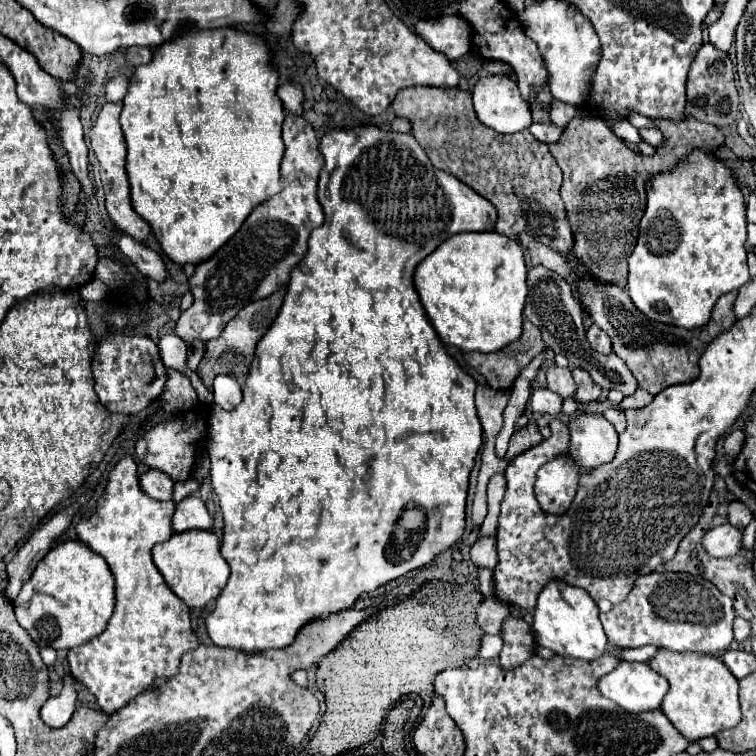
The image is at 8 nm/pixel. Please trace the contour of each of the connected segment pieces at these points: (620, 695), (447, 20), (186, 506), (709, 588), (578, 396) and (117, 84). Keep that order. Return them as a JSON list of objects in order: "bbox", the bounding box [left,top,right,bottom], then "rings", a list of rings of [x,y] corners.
[{"bbox":[597,662,669,714],"rings":[[[621,662],[613,672],[601,676],[597,688],[605,698],[617,702],[627,712],[639,714],[659,708],[669,684],[663,676],[653,672],[649,664]]]},{"bbox":[415,16,471,60],"rings":[[[443,16],[437,20],[421,20],[415,32],[437,52],[449,60],[457,60],[471,48],[471,28],[461,16]]]},{"bbox":[171,496,213,534],"rings":[[[187,496],[177,504],[171,528],[177,534],[185,530],[213,530],[213,518],[209,516],[209,510],[201,498]]]},{"bbox":[601,572,733,654],"rings":[[[651,572],[649,576],[641,576],[633,592],[629,592],[627,600],[613,606],[607,614],[601,614],[603,630],[613,646],[619,648],[639,648],[639,646],[657,646],[675,652],[703,652],[703,654],[719,654],[729,650],[733,642],[733,602],[725,594],[721,594],[711,582],[701,576],[691,574],[671,574],[671,572]]]},{"bbox":[573,368,601,402],"rings":[[[573,368],[573,378],[577,382],[577,392],[573,398],[577,402],[591,402],[591,400],[599,398],[601,388],[597,388],[597,384],[593,384],[593,378],[589,376],[589,372],[585,372],[581,368]]]},{"bbox":[105,76,127,102],"rings":[[[117,76],[113,80],[109,80],[109,84],[105,86],[105,100],[107,102],[121,102],[125,96],[125,88],[127,88],[127,78],[125,76]]]}]

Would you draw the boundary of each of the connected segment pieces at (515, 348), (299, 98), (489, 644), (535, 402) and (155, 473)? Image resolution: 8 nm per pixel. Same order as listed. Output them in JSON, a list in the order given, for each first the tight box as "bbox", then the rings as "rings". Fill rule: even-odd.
[{"bbox":[465,320,545,388],"rings":[[[525,320],[523,324],[523,334],[519,340],[511,342],[499,352],[483,354],[483,352],[467,352],[465,360],[481,372],[491,388],[511,388],[515,378],[521,374],[521,370],[545,350],[541,332],[537,326],[529,324]]]},{"bbox":[277,82,303,116],"rings":[[[287,82],[279,86],[277,96],[281,98],[287,112],[301,116],[303,114],[303,86],[297,82]]]},{"bbox":[477,636,503,660],"rings":[[[483,636],[477,658],[479,658],[479,660],[493,660],[493,658],[499,656],[501,646],[503,646],[501,636]]]},{"bbox":[531,388,561,414],"rings":[[[537,388],[531,394],[531,408],[533,412],[547,412],[547,414],[559,414],[561,412],[561,396],[551,392],[549,388]]]},{"bbox":[139,470,173,500],"rings":[[[147,470],[145,474],[139,476],[139,484],[141,484],[141,490],[153,498],[153,500],[171,500],[171,494],[173,494],[173,480],[159,472],[159,470]]]}]

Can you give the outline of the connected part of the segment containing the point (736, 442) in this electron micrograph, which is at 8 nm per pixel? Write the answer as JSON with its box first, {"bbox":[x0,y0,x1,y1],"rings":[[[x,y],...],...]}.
{"bbox":[723,428,743,458],"rings":[[[737,428],[737,430],[733,430],[733,432],[725,438],[723,450],[725,450],[727,456],[735,458],[735,456],[741,452],[741,446],[743,446],[743,432]]]}

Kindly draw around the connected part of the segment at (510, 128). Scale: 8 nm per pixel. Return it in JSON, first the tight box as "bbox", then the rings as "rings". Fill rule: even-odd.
{"bbox":[473,76,533,134],"rings":[[[507,76],[479,78],[473,88],[473,106],[477,118],[501,134],[515,134],[533,124],[529,102],[523,100],[517,82]]]}

